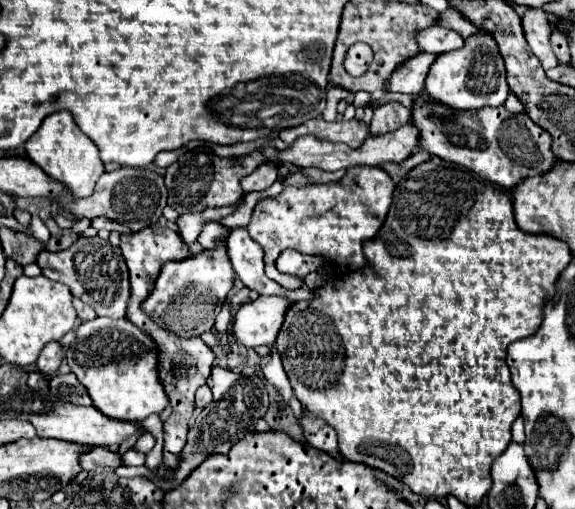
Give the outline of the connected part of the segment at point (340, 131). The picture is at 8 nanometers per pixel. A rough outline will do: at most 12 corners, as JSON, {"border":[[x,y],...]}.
{"border":[[314,118],[282,130],[284,144],[312,134],[334,144],[358,148],[370,136],[370,126],[356,118],[326,122]]}

